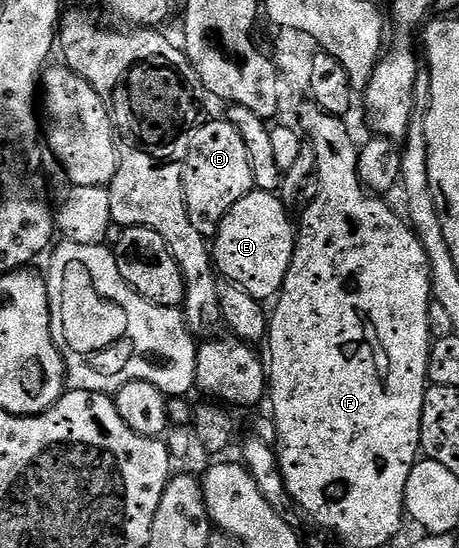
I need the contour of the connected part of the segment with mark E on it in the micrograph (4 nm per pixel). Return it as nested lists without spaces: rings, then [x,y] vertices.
[[[253,188],[230,207],[210,245],[217,274],[242,287],[261,303],[271,302],[279,294],[296,250],[298,229],[293,218],[292,221],[288,218],[287,208],[276,193]]]

